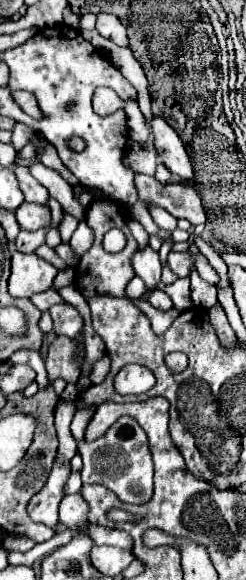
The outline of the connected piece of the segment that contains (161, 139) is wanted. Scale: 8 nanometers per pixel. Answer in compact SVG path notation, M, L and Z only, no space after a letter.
M154 117L148 125L152 129L156 151L162 159L162 163L168 167L168 171L178 175L184 181L192 181L194 167L192 167L186 147L180 141L180 137L176 135L176 131L162 117Z

